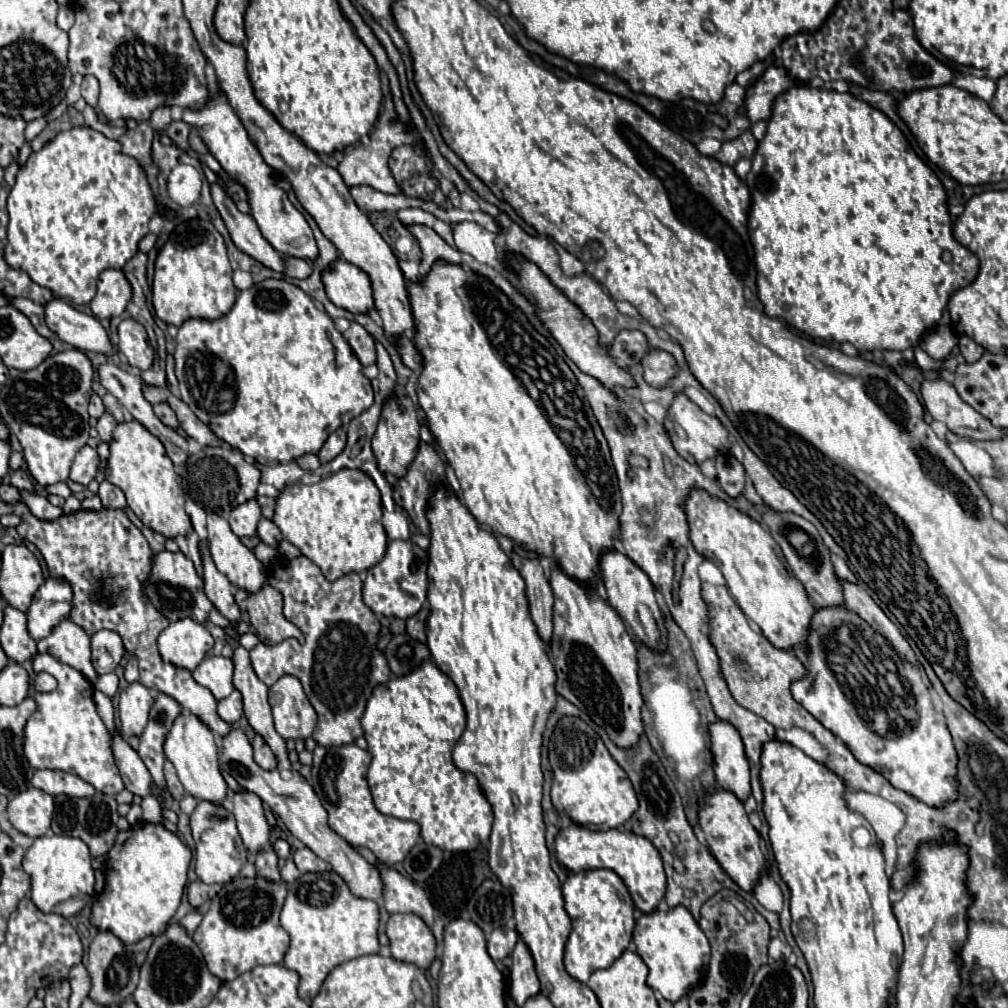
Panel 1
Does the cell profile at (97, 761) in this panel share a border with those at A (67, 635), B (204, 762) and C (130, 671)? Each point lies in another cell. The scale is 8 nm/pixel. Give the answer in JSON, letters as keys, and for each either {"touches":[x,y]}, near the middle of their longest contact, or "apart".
{"A":{"touches":[67,664]},"B":"apart","C":"apart"}

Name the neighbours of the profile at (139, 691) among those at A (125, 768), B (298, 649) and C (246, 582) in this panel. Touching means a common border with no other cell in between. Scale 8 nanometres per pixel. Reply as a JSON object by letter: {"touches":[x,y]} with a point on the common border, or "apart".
{"A":{"touches":[121,732]},"B":"apart","C":"apart"}

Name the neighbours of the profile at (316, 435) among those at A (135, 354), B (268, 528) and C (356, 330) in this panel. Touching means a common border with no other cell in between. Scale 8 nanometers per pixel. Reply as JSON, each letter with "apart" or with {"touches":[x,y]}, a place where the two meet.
{"A":"apart","B":"apart","C":{"touches":[352,350]}}

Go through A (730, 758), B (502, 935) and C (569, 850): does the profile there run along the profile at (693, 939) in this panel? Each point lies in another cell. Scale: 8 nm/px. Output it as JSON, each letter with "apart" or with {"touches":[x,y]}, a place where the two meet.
{"A":"apart","B":"apart","C":{"touches":[648,912]}}

